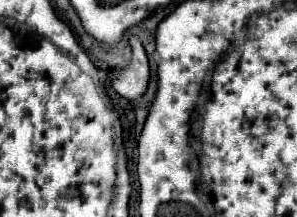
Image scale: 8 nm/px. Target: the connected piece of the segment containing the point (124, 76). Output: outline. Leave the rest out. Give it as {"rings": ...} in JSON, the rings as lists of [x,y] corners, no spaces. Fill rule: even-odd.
{"rings":[[[131,37],[129,43],[133,49],[131,63],[127,69],[123,69],[117,75],[117,79],[111,85],[121,97],[133,101],[133,99],[139,99],[147,91],[151,69],[149,69],[149,59],[147,59],[147,53],[145,53],[141,41],[137,37]]]}

